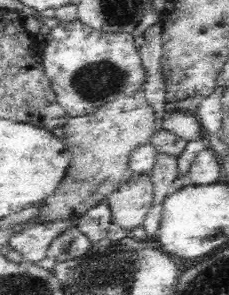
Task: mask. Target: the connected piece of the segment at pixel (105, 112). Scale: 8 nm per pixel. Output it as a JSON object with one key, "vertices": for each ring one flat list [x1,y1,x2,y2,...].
{"vertices":[[144,93,133,98,117,97,87,116,70,117,62,126,63,142,71,153,67,174,55,188,55,194,47,196,45,202,39,205,41,210,37,212,37,218,44,223,67,220,71,226,76,226,82,214,115,192,119,183,130,175,128,166,131,151,150,142,153,126,153,109]]}

